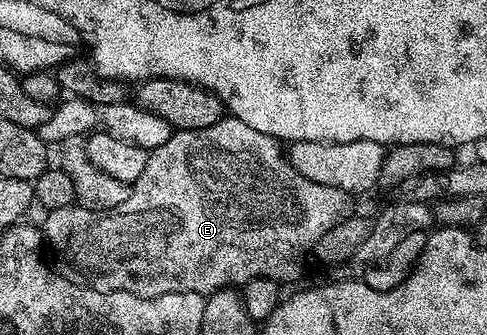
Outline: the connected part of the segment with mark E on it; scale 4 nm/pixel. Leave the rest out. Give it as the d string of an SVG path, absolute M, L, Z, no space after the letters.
M229 115L214 126L206 126L189 132L173 131L170 142L162 142L160 148L149 151L146 170L142 170L135 184L131 185L126 202L122 202L122 206L114 206L109 212L91 212L79 206L53 208L45 215L48 217L45 218L44 224L42 223L42 235L47 247L49 249L52 247L56 251L57 258L64 263L65 270L63 271L69 277L78 278L79 283L85 288L97 288L99 292L129 292L139 296L196 292L199 296L207 297L222 288L244 286L261 278L269 282L278 282L280 277L288 276L288 272L296 272L296 268L306 268L300 256L308 260L310 253L316 247L318 238L322 238L326 230L330 230L349 215L350 196L349 193L338 190L334 186L322 186L316 182L310 182L308 178L302 178L302 174L294 171L282 152L276 148L279 148L277 141L272 137L254 130L254 126L246 126L246 122L242 122L234 115Z

